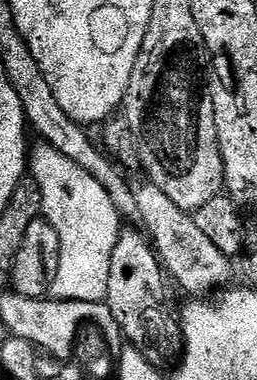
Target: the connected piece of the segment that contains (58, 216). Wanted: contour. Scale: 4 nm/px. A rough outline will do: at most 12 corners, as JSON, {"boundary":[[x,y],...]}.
{"boundary":[[30,152],[61,257],[50,294],[104,302],[121,216],[105,185]]}

